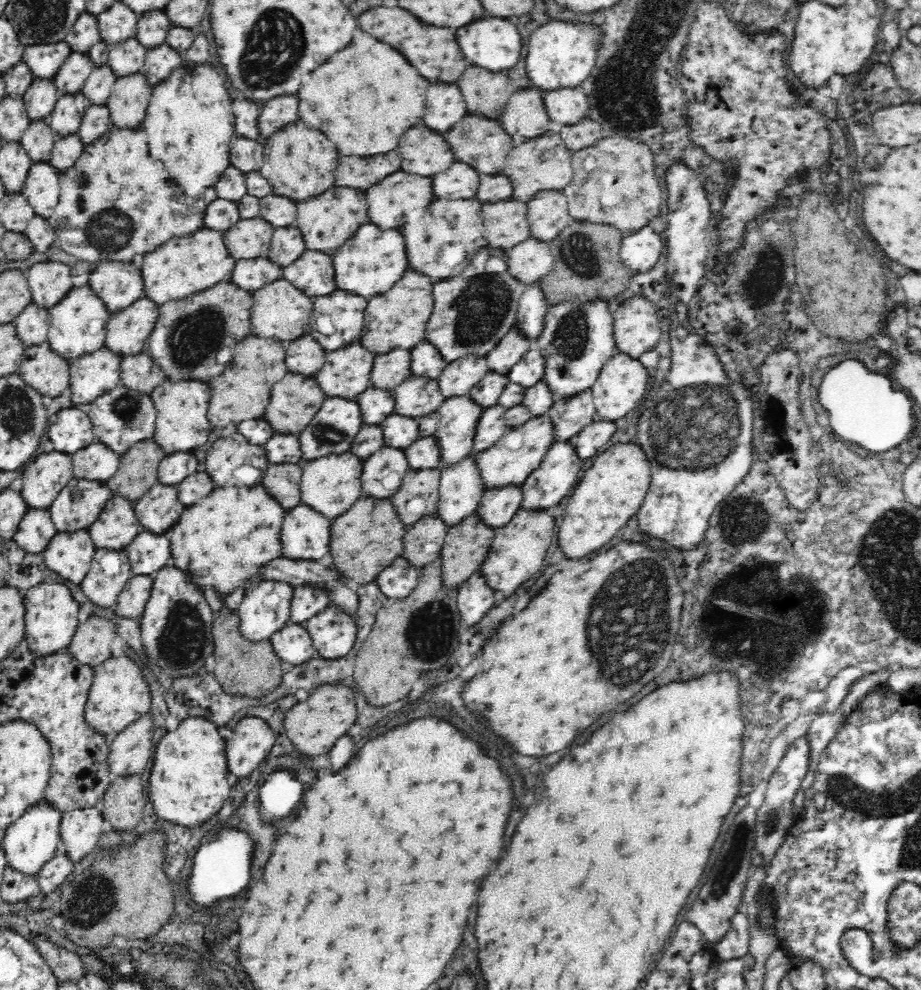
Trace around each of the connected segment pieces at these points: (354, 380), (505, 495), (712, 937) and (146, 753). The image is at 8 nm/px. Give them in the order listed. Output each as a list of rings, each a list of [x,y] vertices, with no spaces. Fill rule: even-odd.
[[[352,344],[338,352],[326,352],[324,366],[314,380],[326,398],[344,398],[354,401],[370,387],[372,354],[360,344]]]
[[[502,488],[484,491],[475,514],[486,527],[505,527],[520,510],[523,494],[521,488]]]
[[[841,710],[812,720],[806,734],[788,746],[778,767],[769,777],[760,808],[756,810],[747,804],[728,824],[718,858],[712,864],[704,886],[698,890],[696,900],[690,904],[690,910],[684,914],[684,921],[696,925],[707,942],[711,944],[718,942],[730,928],[732,919],[740,913],[748,870],[753,866],[754,849],[759,851],[765,864],[769,863],[781,844],[786,842],[786,837],[789,836],[789,830],[795,821],[800,820],[806,813],[804,806],[806,792],[800,788],[800,783],[809,768],[812,772],[817,771],[821,756],[828,752],[828,746],[833,744],[845,721],[846,715]]]
[[[150,714],[141,716],[124,731],[119,732],[109,745],[106,769],[113,779],[140,776],[146,770],[152,754],[154,730]]]

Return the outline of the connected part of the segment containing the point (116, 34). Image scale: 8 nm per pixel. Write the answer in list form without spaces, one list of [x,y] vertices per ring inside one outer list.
[[[123,2],[116,4],[108,12],[97,17],[99,34],[106,46],[112,48],[134,38],[137,34],[137,24],[140,16],[127,8]]]

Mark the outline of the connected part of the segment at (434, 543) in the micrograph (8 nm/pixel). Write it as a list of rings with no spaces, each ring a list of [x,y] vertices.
[[[436,514],[425,516],[402,536],[400,557],[417,569],[433,563],[440,556],[447,529]]]

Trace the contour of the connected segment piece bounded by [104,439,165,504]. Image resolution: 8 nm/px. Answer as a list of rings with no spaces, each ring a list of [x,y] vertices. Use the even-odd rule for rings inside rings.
[[[152,439],[135,444],[121,456],[119,469],[104,485],[112,496],[126,497],[135,504],[160,483],[156,472],[164,457],[164,451]]]

